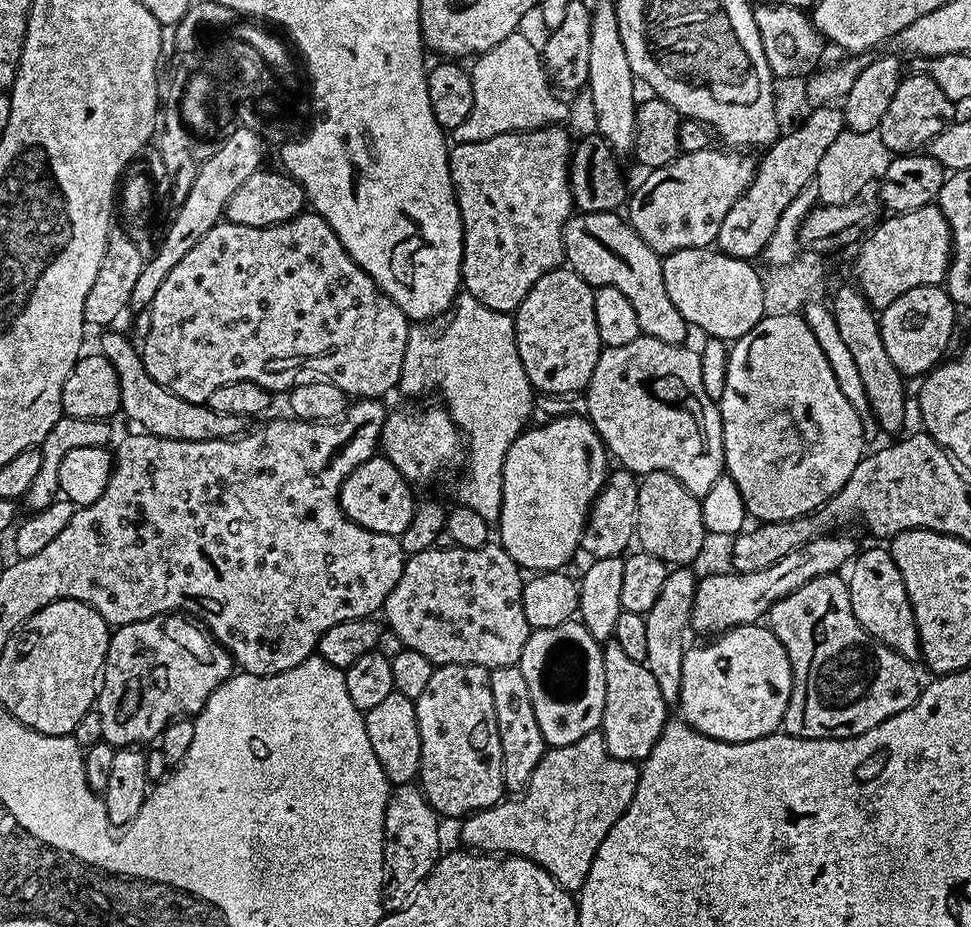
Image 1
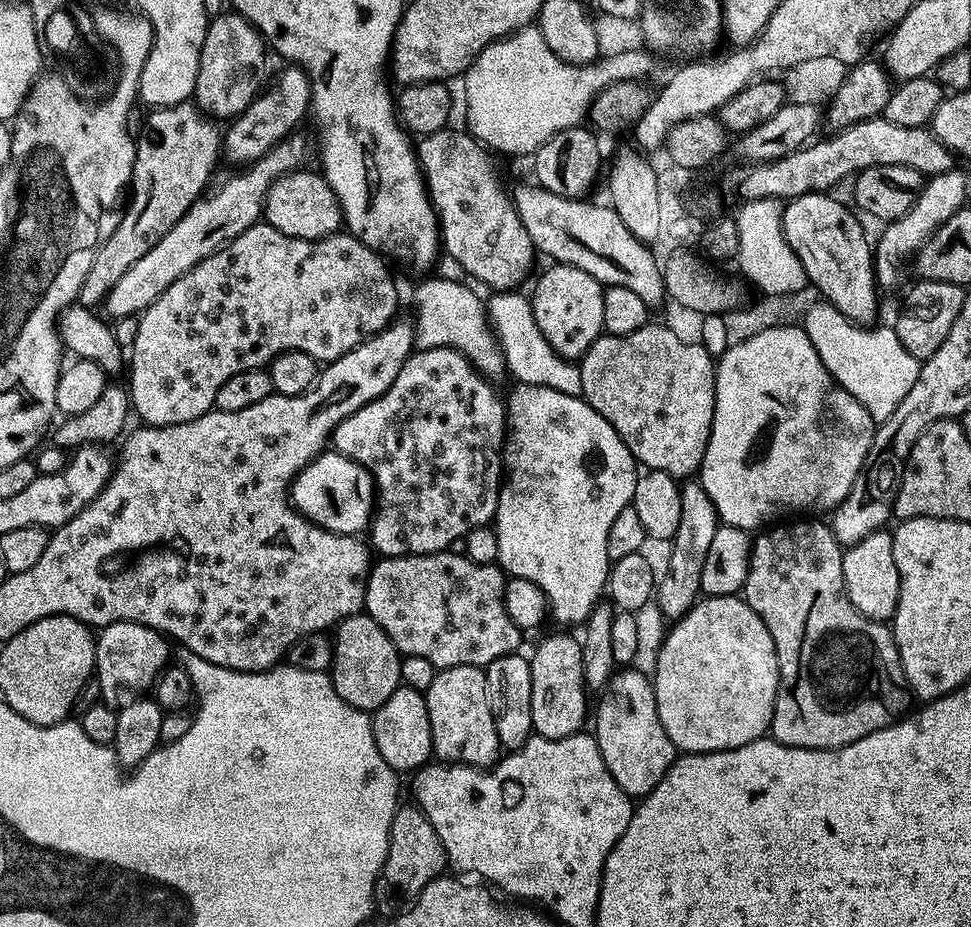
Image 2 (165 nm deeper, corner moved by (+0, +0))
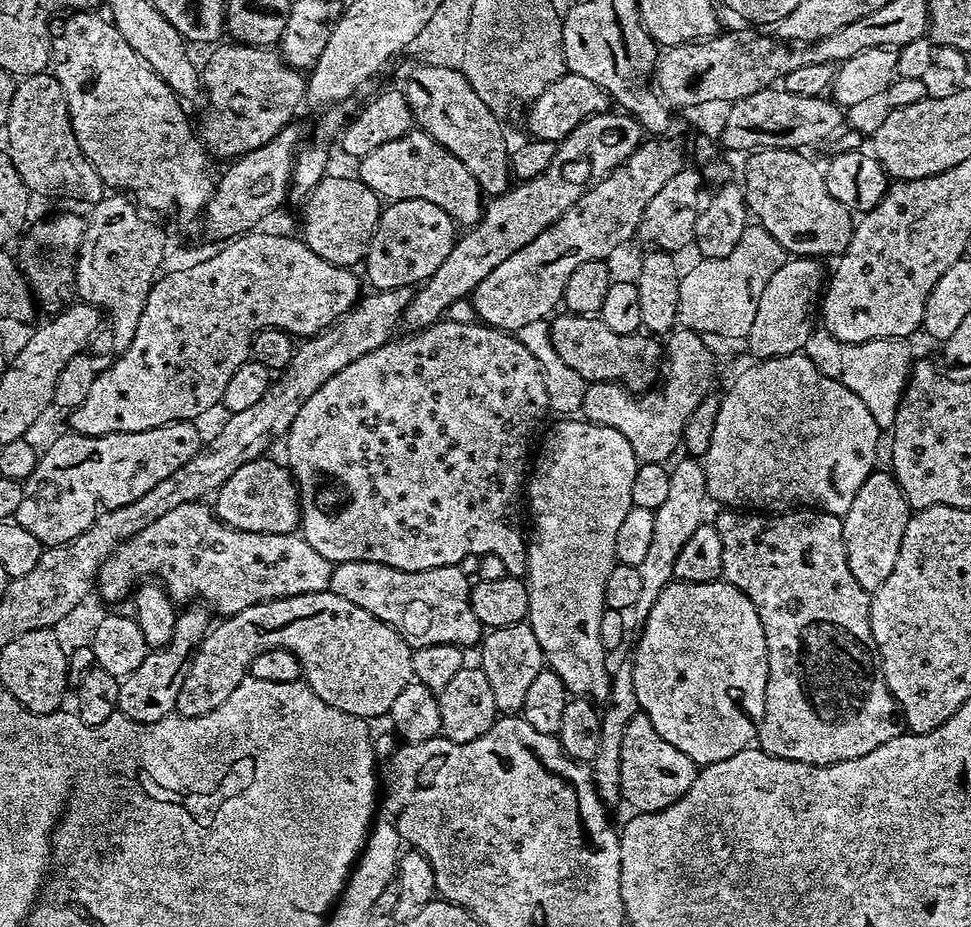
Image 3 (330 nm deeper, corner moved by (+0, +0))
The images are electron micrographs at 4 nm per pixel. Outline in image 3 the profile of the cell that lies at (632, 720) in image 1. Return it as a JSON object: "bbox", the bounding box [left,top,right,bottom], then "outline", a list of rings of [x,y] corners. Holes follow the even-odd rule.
{"bbox":[616,706,690,810],"outline":[[[643,706],[632,707],[626,714],[624,725],[620,730],[618,749],[620,753],[616,756],[616,768],[620,773],[616,780],[620,783],[620,796],[629,804],[632,810],[647,810],[662,806],[669,798],[683,786],[690,775],[690,762],[670,742],[664,740],[664,735],[658,730],[654,718],[650,715],[647,708]]]}

